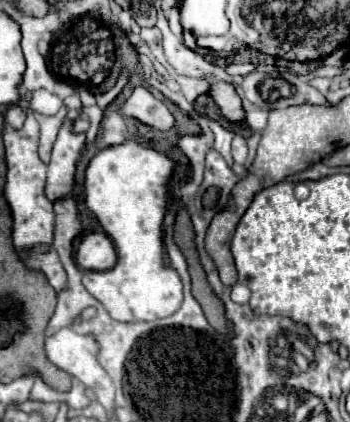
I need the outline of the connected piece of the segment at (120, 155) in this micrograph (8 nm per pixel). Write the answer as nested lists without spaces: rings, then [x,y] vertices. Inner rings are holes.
[[[135,140],[97,152],[87,168],[85,202],[105,234],[117,244],[117,264],[105,272],[85,272],[85,288],[119,322],[147,322],[175,314],[183,302],[183,286],[175,270],[163,266],[161,224],[167,210],[167,186],[175,178],[171,158]]]

